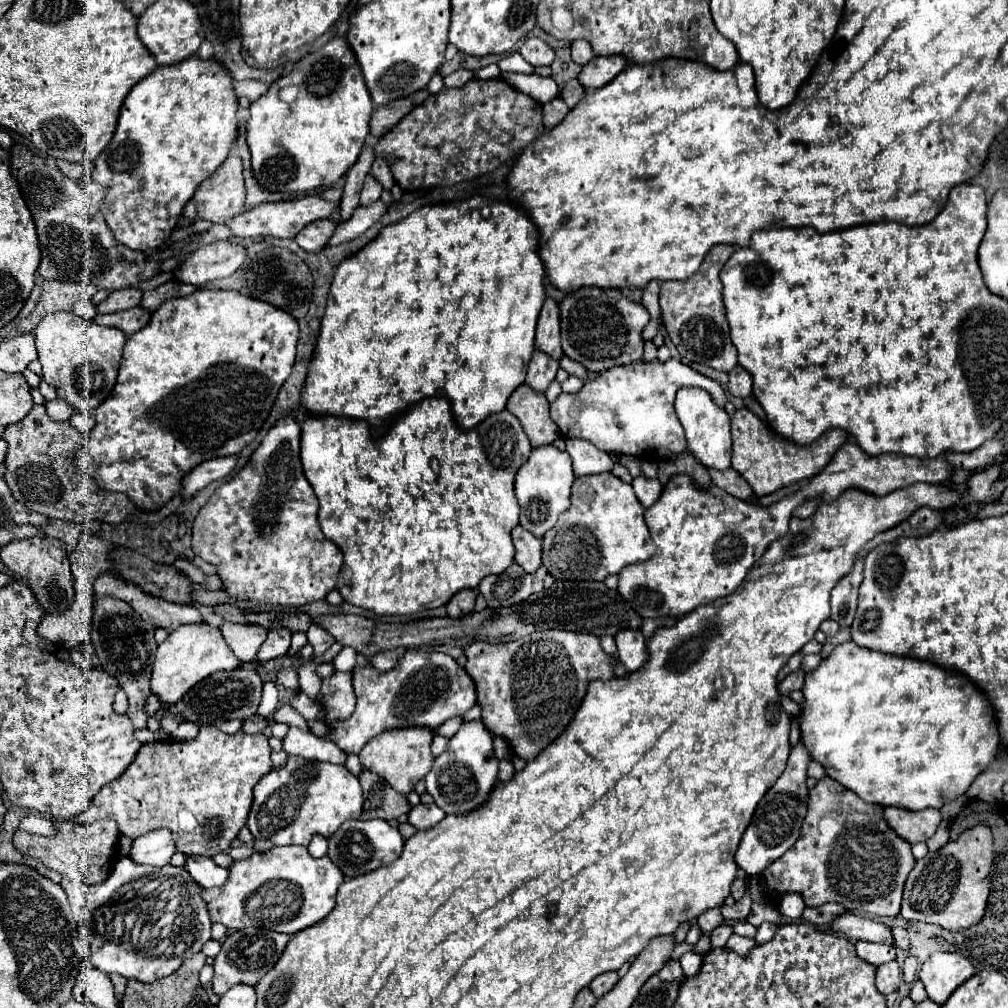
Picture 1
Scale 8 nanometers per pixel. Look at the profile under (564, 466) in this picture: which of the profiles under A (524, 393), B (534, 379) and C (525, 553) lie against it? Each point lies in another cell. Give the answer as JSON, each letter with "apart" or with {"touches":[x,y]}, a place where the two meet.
{"A":{"touches":[543,445]},"B":"apart","C":{"touches":[529,531]}}

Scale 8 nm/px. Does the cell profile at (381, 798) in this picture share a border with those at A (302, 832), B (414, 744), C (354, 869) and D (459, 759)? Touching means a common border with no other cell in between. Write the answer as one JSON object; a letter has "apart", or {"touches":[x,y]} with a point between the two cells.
{"A":{"touches":[362,797]},"B":{"touches":[385,782]},"C":{"touches":[374,818]},"D":"apart"}

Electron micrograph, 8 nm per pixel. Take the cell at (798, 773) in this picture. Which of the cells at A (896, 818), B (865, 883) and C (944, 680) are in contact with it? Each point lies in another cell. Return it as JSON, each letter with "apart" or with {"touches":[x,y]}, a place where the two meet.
{"A":"apart","B":{"touches":[797,837]},"C":{"touches":[805,749]}}

